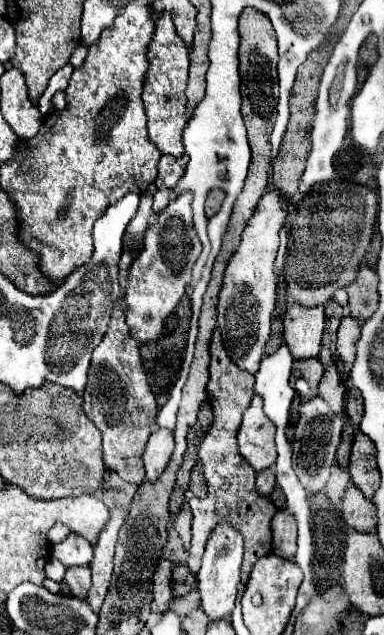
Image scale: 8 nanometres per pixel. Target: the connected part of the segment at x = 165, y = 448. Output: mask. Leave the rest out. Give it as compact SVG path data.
M158 429L150 435L146 451L142 455L146 467L146 481L158 479L158 475L166 469L172 451L174 451L174 435L170 431Z

